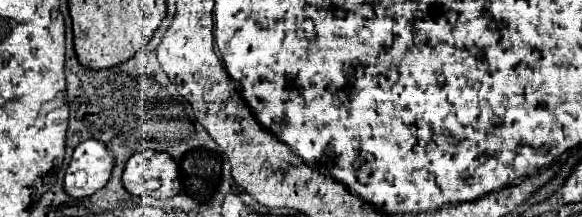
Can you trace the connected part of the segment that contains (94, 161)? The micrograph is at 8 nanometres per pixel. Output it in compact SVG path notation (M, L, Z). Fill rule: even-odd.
M86 139L76 147L74 159L66 169L64 191L76 199L96 193L108 183L112 167L114 157L104 147L104 143L96 139Z

